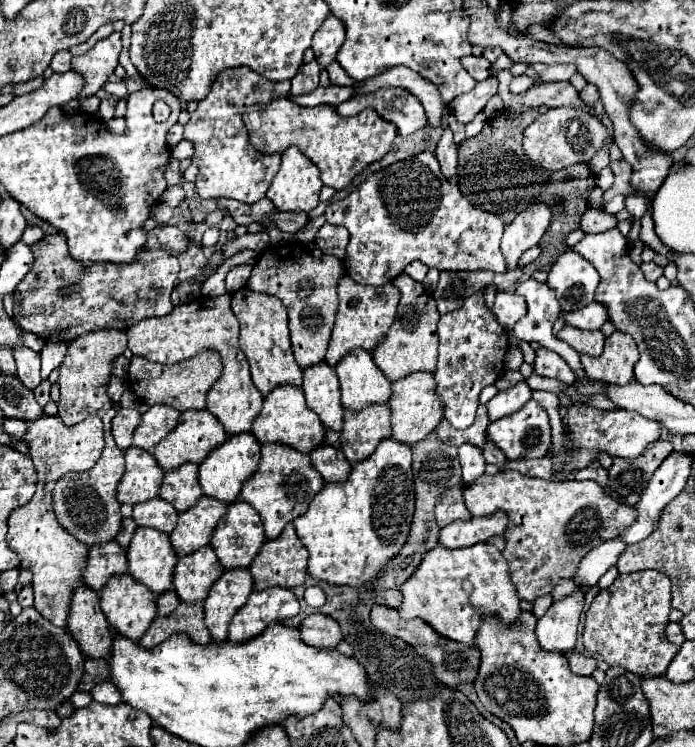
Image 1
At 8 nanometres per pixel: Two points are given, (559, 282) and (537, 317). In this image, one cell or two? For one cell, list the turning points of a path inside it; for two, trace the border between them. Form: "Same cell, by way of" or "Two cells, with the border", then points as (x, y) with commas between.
Two cells, with the border (547, 283), (548, 286), (556, 293), (556, 298), (558, 299), (558, 302), (560, 303), (563, 312)

